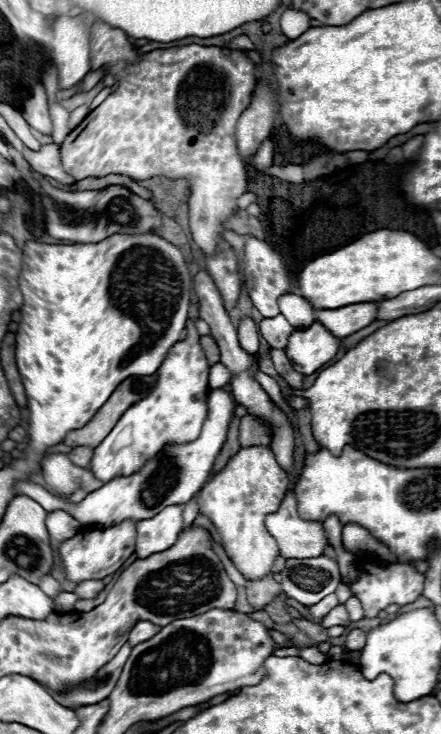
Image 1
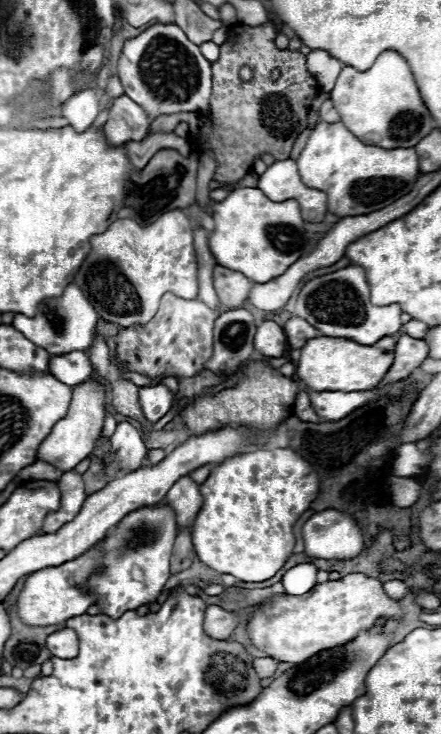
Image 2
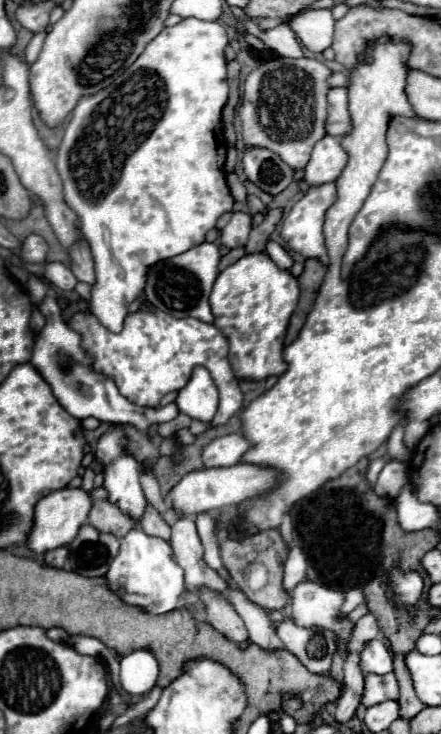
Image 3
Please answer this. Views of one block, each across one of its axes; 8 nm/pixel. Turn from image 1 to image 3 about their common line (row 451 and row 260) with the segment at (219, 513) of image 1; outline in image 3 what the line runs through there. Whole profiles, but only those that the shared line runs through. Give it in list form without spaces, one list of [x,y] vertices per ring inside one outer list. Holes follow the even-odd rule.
[[[264,252],[248,254],[220,272],[210,294],[210,308],[214,316],[218,314],[214,324],[230,342],[228,358],[238,378],[262,380],[286,372],[288,364],[282,358],[284,334],[298,294],[298,280],[280,270]]]

